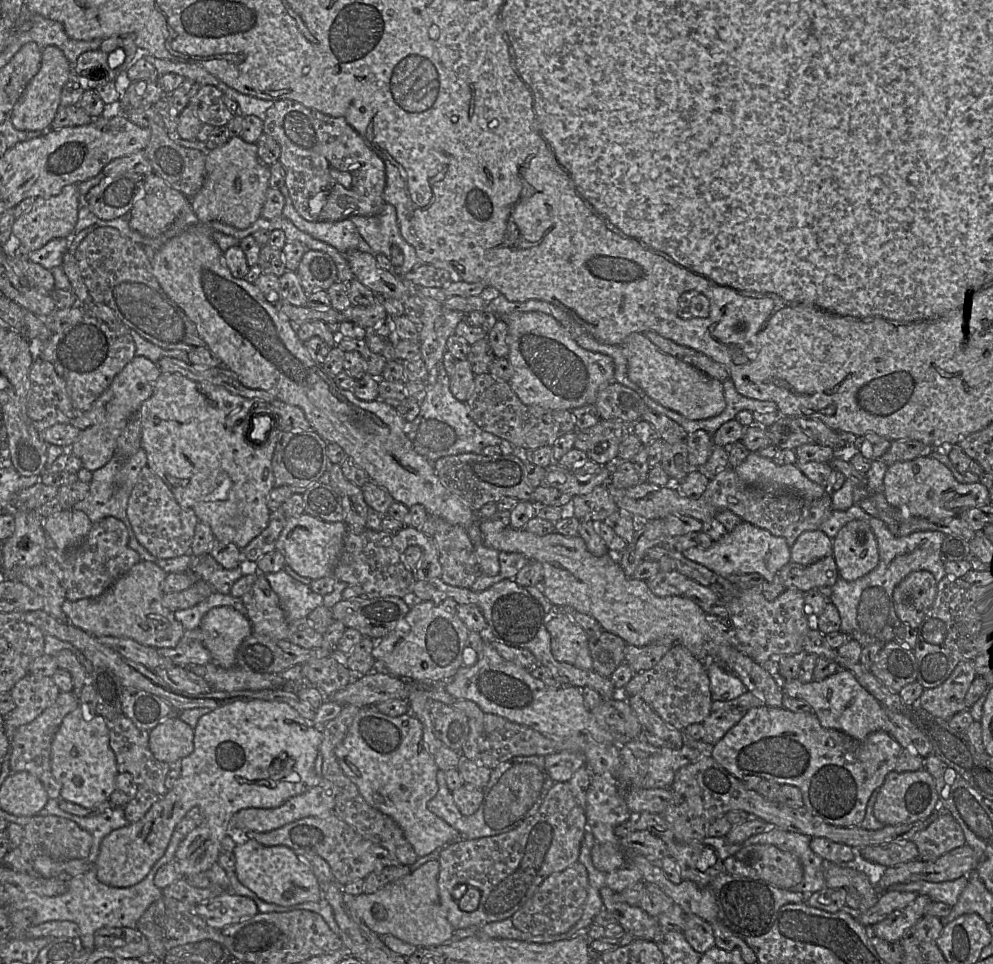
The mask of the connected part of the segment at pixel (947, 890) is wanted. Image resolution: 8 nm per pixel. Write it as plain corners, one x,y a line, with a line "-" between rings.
960,877
945,882
916,881
896,884
889,890
915,892
918,895
928,896
932,902
942,902
953,907
968,884
966,878

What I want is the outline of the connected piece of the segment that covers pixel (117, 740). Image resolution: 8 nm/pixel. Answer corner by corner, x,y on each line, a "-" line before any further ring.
124,713
114,720
107,721
109,730
109,744
113,750
119,773
130,773
134,782
140,788
146,788
158,796
166,795
169,790
165,786
165,779
171,769
170,764
157,760
149,748
149,731
138,728

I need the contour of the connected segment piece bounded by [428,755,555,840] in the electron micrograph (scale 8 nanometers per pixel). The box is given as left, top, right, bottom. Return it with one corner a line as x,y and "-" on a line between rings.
517,756
492,769
479,809
470,816
460,813
447,786
445,771
437,773
438,793
428,802
428,809
456,829
462,840
473,840
507,833
520,826
540,807
547,792
555,784
545,768
545,756

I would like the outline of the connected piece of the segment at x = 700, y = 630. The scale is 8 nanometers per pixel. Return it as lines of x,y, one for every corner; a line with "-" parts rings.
480,519
479,526
486,547
499,552
521,553
529,560
535,560
542,564
541,588
553,605
571,606
575,610
591,616
601,624
603,629
621,637
628,645
681,645
702,662
715,662
718,660
718,651
722,646
733,646
729,644
727,626
717,617
705,614
697,604
685,596
659,597
655,595
649,589
646,581
626,576
616,555
609,552
600,557
594,556
588,551
580,536
566,537
557,532
539,536
525,529
514,529
511,526
497,528
491,519

